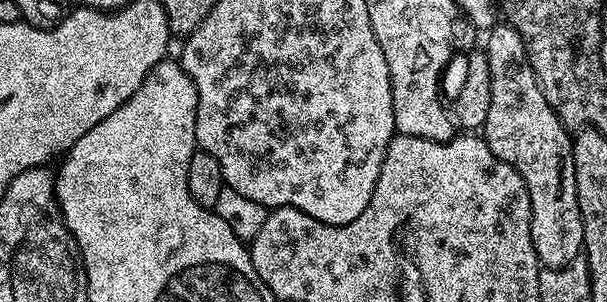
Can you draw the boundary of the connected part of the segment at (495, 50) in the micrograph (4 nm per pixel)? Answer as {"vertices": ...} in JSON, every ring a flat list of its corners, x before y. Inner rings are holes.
{"vertices":[[497,25,483,44,491,69,491,110,483,128,485,144,521,174,531,197,531,241,542,268,566,267,582,254,585,230,575,189,573,139,547,101,531,69,529,54,517,30]]}

